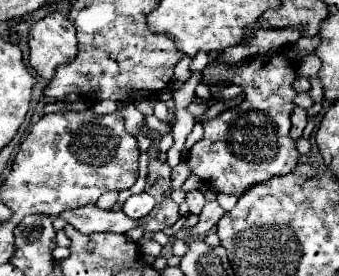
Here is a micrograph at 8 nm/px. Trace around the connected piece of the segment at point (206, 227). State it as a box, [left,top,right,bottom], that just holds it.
[189,200,225,236]

